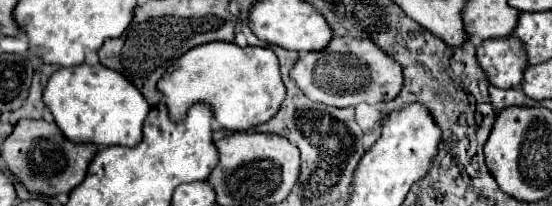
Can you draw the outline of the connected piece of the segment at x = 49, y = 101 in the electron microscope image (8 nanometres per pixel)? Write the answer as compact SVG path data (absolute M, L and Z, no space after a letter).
M102 64L58 68L46 84L44 104L68 140L92 142L100 148L114 144L136 146L142 140L142 124L150 110L150 104L140 96L138 88L132 88L120 72L112 72Z

